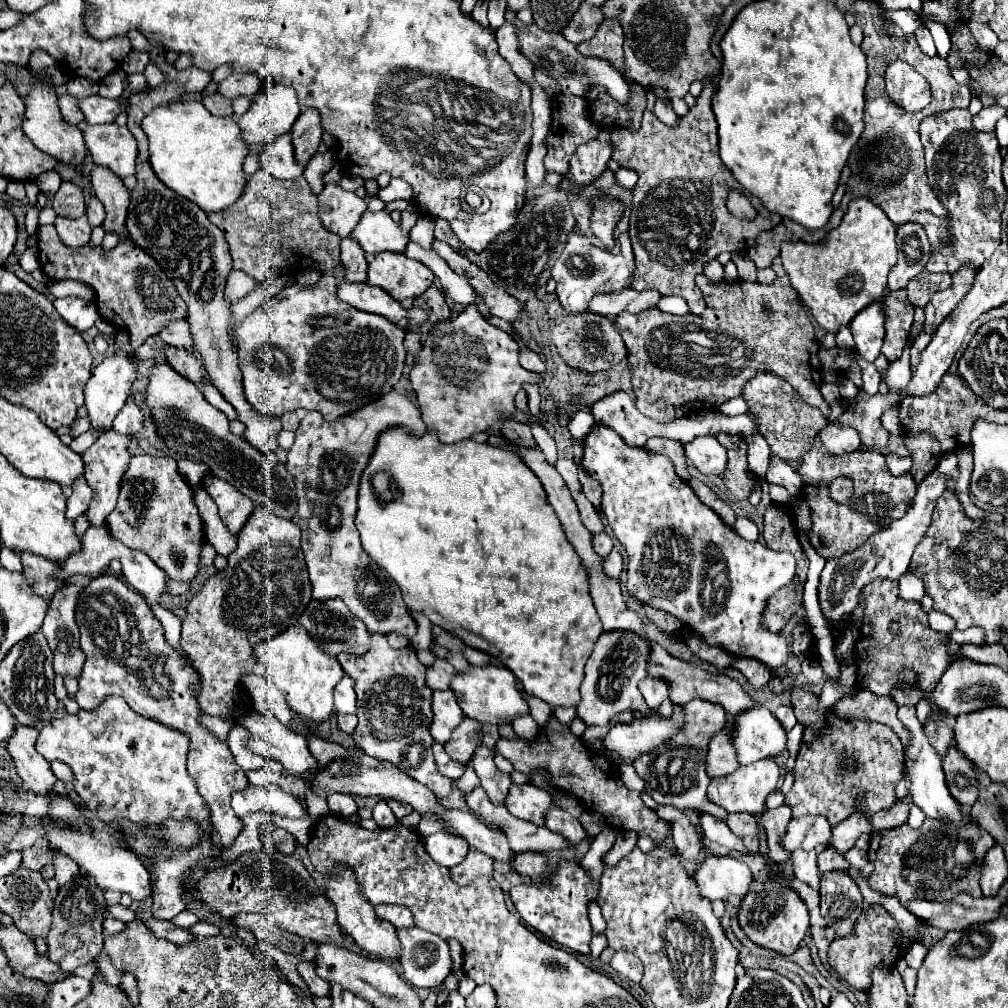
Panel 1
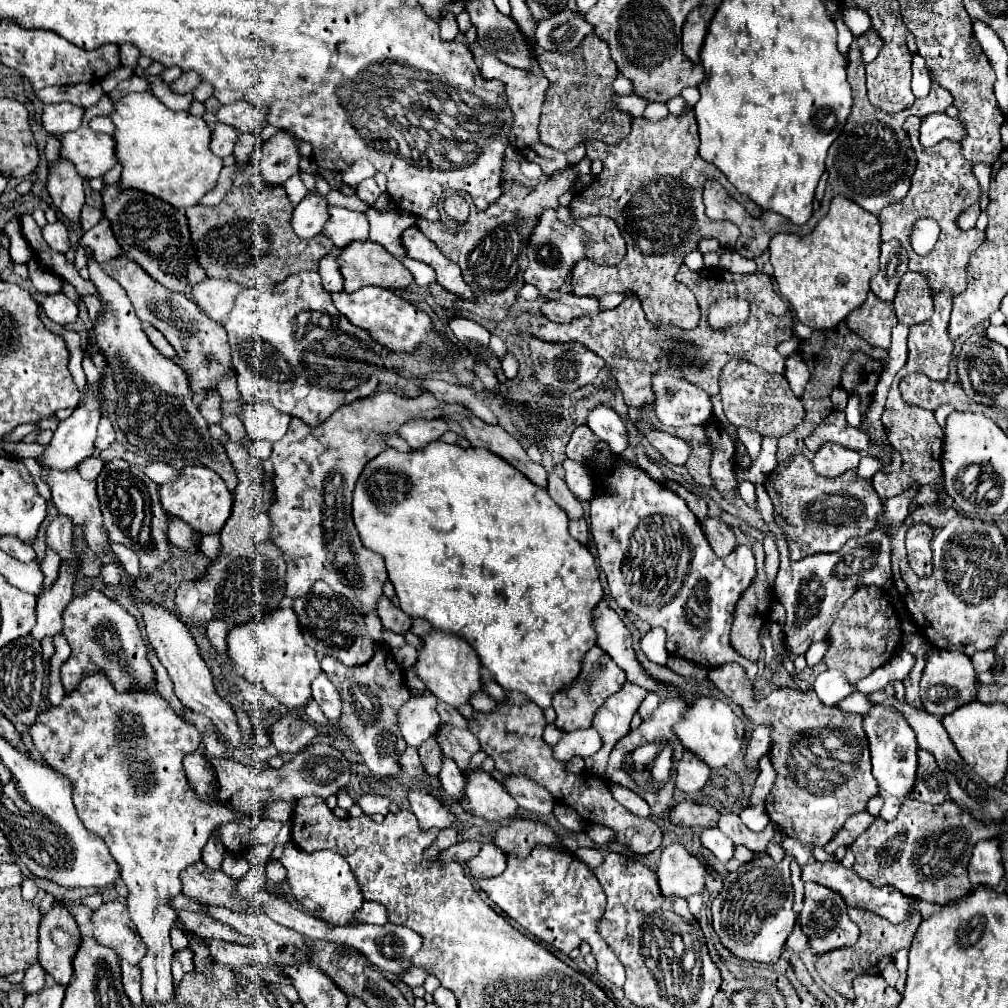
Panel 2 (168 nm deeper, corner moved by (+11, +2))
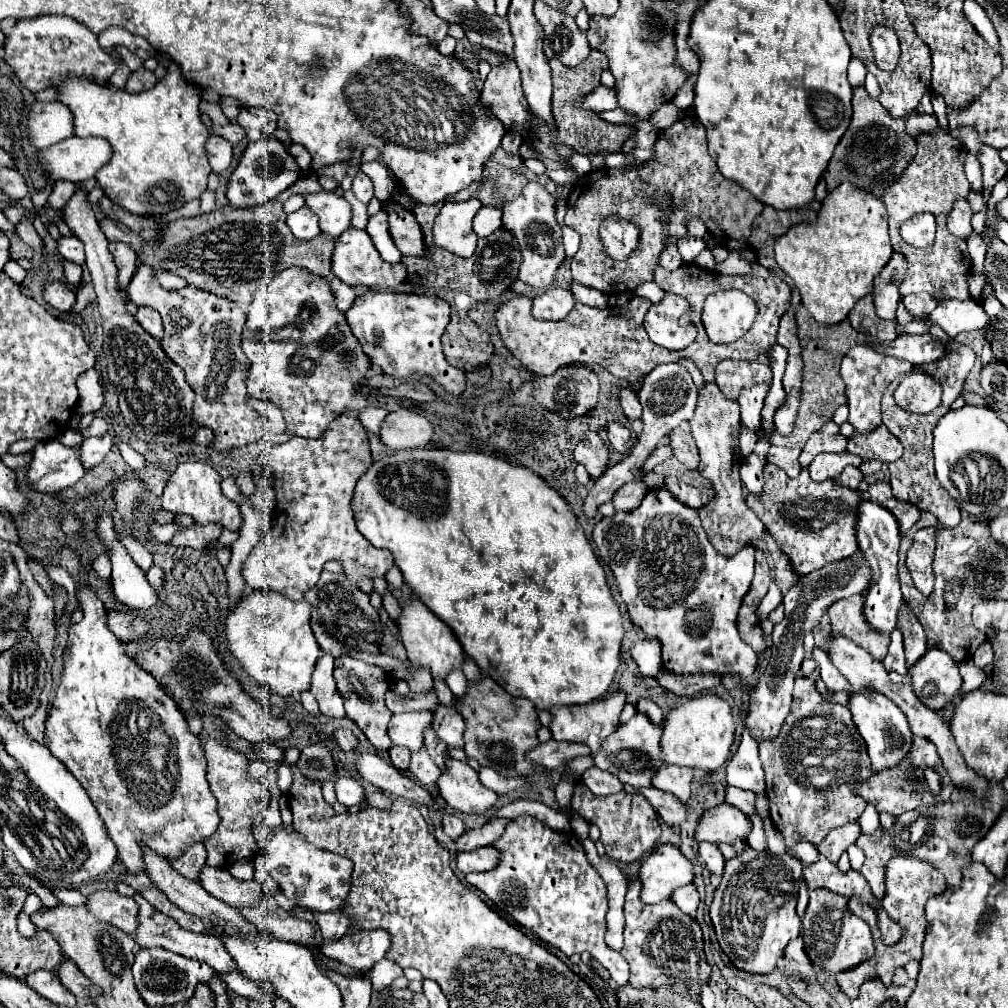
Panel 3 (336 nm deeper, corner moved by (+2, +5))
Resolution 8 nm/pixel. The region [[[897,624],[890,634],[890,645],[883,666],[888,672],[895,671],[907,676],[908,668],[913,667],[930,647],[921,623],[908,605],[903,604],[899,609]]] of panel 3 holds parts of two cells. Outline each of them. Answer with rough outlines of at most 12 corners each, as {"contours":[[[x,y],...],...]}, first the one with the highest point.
{"contours":[[[906,604],[897,624],[903,632],[907,668],[930,648],[921,623]],[[898,626],[890,634],[883,666],[888,672],[908,675],[903,632]]]}

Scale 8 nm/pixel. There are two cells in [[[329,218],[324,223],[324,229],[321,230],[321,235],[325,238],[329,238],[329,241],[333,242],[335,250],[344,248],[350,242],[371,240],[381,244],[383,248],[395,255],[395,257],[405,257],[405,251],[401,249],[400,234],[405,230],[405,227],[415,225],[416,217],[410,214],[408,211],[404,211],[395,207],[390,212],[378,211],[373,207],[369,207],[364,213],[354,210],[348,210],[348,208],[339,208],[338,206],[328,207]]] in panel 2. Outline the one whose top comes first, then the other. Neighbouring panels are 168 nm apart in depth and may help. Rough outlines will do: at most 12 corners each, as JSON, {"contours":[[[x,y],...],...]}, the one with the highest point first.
{"contours":[[[328,207],[321,235],[335,250],[369,239],[366,214]],[[369,207],[368,240],[395,257],[405,257],[400,234],[416,217],[398,207]]]}

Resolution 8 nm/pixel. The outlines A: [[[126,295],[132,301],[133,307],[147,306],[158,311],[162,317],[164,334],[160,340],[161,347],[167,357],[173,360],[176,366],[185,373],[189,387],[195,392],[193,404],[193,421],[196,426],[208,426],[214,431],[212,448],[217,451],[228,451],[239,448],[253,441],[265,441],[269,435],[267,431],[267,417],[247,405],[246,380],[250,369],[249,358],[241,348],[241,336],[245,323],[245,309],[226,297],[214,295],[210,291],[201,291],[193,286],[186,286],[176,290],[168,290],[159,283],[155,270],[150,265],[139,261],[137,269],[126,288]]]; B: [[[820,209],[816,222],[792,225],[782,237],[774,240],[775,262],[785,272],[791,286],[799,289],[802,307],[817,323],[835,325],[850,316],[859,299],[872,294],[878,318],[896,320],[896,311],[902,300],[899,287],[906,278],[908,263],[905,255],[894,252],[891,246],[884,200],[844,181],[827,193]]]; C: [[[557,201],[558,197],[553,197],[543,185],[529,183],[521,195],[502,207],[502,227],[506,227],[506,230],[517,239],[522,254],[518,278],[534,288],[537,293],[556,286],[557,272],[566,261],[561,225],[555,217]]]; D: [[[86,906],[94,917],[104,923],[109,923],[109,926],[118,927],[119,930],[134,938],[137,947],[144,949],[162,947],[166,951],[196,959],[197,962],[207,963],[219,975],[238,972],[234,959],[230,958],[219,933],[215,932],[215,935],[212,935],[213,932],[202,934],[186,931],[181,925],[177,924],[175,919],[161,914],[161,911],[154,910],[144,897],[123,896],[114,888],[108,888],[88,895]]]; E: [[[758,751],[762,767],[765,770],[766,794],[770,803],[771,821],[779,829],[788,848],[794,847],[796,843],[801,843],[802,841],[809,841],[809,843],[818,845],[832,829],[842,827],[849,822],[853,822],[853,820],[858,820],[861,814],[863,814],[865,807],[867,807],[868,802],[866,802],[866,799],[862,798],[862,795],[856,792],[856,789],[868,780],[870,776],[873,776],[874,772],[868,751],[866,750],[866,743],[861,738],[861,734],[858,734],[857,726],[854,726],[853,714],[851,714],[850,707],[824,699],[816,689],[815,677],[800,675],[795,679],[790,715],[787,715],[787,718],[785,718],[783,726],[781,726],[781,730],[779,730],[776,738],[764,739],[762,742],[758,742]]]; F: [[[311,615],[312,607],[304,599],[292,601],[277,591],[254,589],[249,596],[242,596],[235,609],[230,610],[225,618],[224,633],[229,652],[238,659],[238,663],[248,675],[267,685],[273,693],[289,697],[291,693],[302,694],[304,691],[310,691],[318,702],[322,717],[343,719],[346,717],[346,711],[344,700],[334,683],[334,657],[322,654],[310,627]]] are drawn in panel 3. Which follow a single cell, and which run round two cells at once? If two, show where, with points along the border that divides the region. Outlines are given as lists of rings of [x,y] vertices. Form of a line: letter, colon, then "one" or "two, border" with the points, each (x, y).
A: one
B: two, border (893, 251), (882, 269), (874, 277), (872, 293)
C: one
D: two, border (135, 898), (134, 900), (137, 904), (137, 927), (133, 934), (134, 937)
E: one
F: two, border (321, 653), (318, 656), (309, 680), (310, 690)

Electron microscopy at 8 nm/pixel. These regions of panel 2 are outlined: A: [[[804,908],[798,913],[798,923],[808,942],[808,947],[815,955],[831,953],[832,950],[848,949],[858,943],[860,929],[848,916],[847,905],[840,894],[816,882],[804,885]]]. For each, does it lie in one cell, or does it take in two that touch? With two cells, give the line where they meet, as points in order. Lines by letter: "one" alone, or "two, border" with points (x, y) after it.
A: one

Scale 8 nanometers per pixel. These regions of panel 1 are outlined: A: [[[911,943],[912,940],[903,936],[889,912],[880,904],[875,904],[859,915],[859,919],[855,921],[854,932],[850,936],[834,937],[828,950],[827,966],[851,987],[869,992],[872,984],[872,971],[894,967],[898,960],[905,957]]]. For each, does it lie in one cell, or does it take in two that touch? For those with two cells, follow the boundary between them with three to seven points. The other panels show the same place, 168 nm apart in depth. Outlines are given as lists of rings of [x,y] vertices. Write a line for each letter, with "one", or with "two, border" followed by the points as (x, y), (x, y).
A: one

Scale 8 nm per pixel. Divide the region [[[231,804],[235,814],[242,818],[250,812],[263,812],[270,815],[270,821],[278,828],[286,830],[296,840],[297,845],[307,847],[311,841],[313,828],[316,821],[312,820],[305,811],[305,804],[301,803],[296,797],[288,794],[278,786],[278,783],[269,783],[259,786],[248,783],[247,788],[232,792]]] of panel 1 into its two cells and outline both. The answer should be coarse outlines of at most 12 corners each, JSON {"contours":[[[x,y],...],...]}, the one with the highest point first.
{"contours":[[[278,783],[232,792],[239,818],[257,811],[291,819],[305,804]],[[278,814],[270,821],[307,847],[316,821],[308,814],[291,819]]]}

